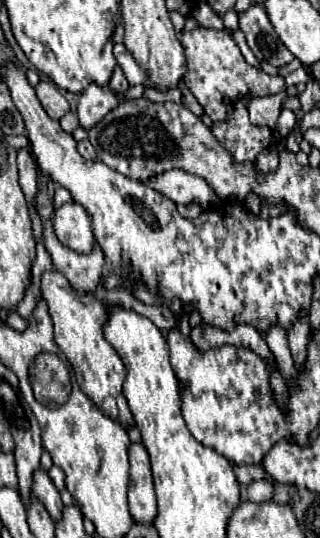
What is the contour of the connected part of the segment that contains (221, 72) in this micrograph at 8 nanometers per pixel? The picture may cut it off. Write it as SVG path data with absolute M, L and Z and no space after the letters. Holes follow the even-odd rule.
M196 27L194 31L182 33L180 41L182 41L184 53L186 53L186 65L188 65L184 83L192 91L192 95L198 99L198 103L204 107L206 115L212 121L226 119L228 105L234 99L242 97L244 93L252 93L252 97L264 97L264 95L280 93L286 87L282 77L268 75L268 73L258 71L252 65L248 65L240 53L240 47L236 45L236 41L224 31ZM224 97L226 97L226 101L222 101Z

